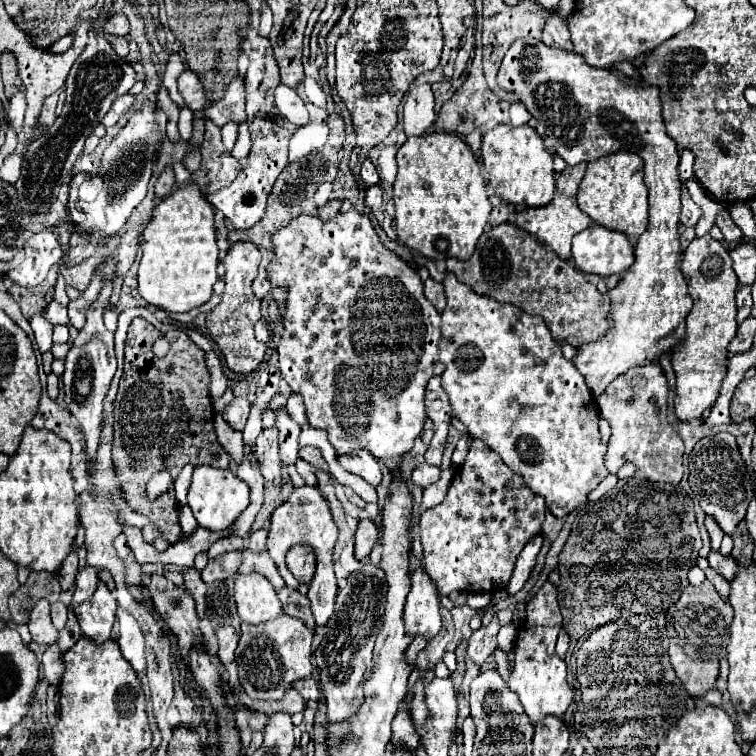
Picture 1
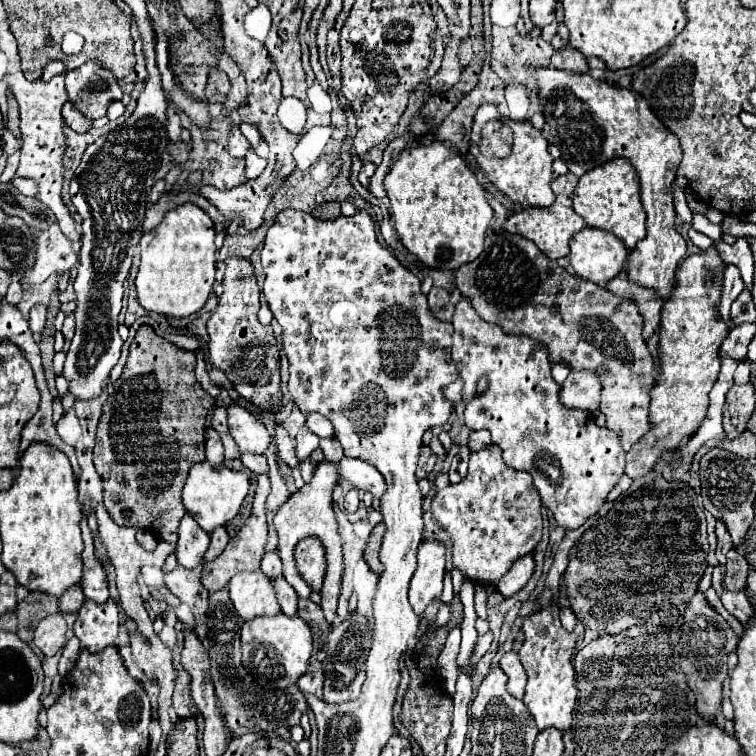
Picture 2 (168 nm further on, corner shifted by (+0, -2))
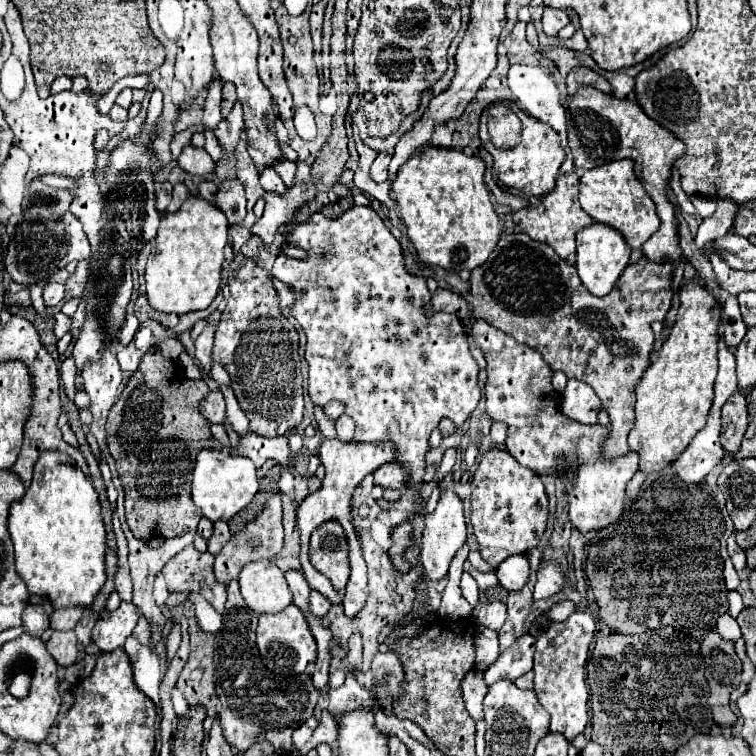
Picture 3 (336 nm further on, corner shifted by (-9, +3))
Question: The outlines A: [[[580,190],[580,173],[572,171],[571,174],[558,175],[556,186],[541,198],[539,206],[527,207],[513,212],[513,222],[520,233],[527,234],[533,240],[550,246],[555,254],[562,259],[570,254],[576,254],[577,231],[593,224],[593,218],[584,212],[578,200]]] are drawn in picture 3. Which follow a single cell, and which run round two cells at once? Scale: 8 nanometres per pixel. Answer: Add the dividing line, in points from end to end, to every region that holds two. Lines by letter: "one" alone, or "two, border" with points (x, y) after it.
A: one

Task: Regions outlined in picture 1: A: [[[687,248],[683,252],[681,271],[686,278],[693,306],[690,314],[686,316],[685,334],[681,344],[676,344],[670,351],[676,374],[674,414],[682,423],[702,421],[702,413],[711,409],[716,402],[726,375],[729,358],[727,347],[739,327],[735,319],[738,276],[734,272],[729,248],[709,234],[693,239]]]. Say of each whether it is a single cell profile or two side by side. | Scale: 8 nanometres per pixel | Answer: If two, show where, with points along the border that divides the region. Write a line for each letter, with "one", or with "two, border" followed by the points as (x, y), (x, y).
A: one

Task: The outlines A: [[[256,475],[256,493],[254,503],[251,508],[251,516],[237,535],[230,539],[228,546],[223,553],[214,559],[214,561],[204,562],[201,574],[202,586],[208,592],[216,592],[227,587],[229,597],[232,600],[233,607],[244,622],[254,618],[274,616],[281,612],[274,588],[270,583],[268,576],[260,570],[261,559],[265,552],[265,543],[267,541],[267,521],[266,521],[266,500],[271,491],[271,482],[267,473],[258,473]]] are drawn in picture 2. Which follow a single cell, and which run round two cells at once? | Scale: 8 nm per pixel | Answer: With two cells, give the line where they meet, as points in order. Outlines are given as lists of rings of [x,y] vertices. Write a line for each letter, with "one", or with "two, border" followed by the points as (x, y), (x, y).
A: two, border (259, 570), (240, 571), (227, 583), (227, 586)

